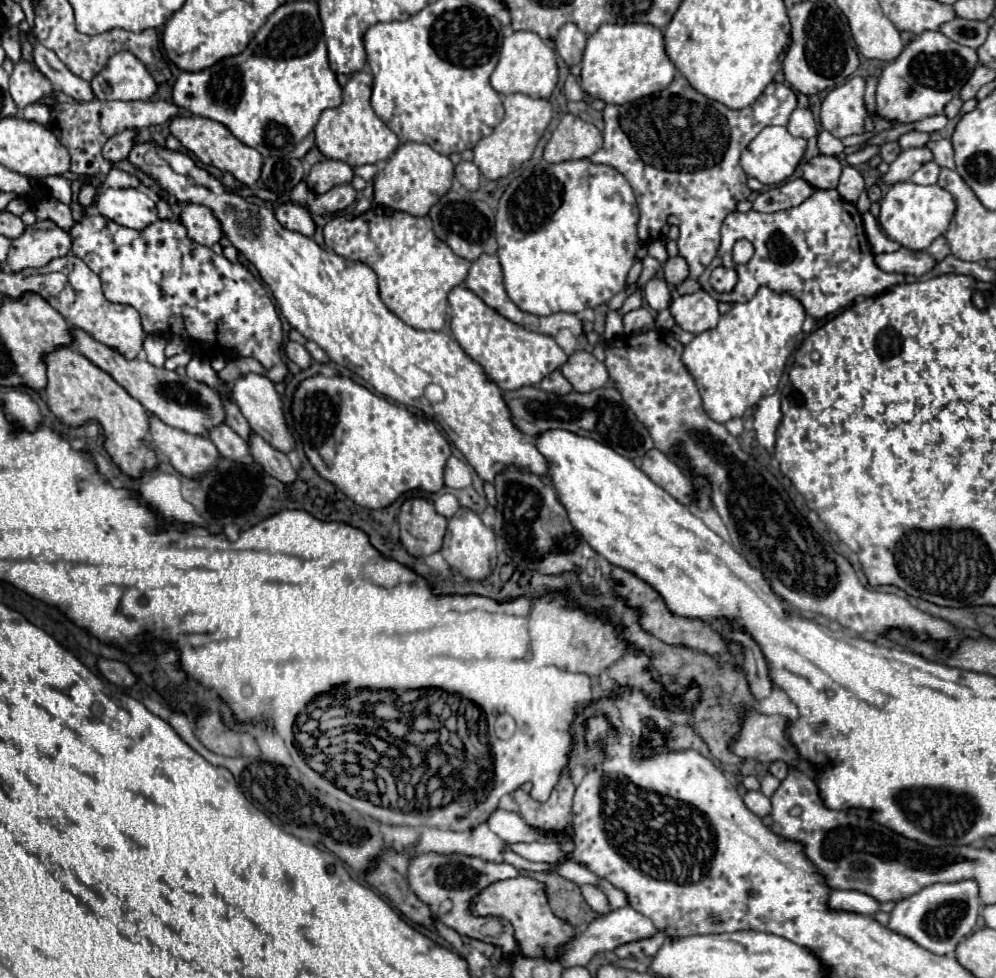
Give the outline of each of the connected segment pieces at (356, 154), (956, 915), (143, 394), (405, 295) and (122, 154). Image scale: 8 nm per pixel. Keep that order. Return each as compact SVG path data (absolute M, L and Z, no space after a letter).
M358 71L350 77L350 81L344 87L342 105L326 109L320 115L320 121L316 125L316 147L324 157L338 159L356 167L384 161L396 151L398 137L376 117L376 113L370 107L370 95L372 95L372 75L366 71Z
M958 881L958 883L940 883L914 893L912 897L896 903L890 913L888 929L912 939L922 949L928 949L934 955L950 955L954 953L958 941L972 933L978 913L980 899L974 881Z
M70 327L70 335L72 335L72 347L76 351L80 351L84 357L88 357L94 365L104 369L106 373L110 373L114 377L114 381L118 381L134 399L138 399L148 411L152 411L156 417L160 417L166 425L184 429L192 435L208 435L210 427L216 427L224 421L222 401L212 387L208 387L200 381L194 381L190 377L182 377L176 371L168 371L164 367L154 367L148 361L126 359L116 349L96 341L90 333L86 333L78 327Z
M376 205L354 219L336 215L324 227L324 239L338 255L372 267L378 275L384 305L414 329L440 331L444 327L446 297L454 285L464 283L470 269L468 259L458 257L434 235L432 219L428 215L414 217L384 205Z
M126 129L124 133L118 133L106 141L106 145L102 147L102 155L104 155L104 159L118 163L128 157L132 145L134 145L134 131Z

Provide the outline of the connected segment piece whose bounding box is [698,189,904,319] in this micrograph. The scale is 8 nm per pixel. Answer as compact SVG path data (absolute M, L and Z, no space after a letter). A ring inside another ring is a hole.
M818 189L808 201L792 209L776 213L758 213L754 209L746 213L730 213L722 223L718 253L698 281L702 289L716 301L728 303L750 301L762 285L776 293L786 291L804 305L810 317L824 319L826 315L846 309L850 303L854 303L856 297L878 295L894 285L904 283L904 275L876 269L874 255L862 227L862 215L856 205L842 199L836 189ZM738 239L748 239L756 245L754 257L744 265L736 265L732 261L732 247ZM720 265L734 267L738 273L736 287L722 295L716 293L708 283L710 271Z

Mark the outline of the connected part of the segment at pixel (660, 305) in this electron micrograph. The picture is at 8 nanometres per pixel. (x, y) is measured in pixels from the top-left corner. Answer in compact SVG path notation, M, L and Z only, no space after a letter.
M650 279L644 285L644 299L648 301L648 305L656 311L668 309L670 307L670 299L672 299L672 291L668 287L668 283L664 279Z

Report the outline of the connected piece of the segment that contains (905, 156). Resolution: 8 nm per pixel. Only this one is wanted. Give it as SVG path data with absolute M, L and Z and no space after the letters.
M928 147L906 149L896 157L896 161L890 163L888 173L884 175L884 183L894 185L900 181L908 181L914 175L914 171L918 171L928 161L932 161L932 151Z

